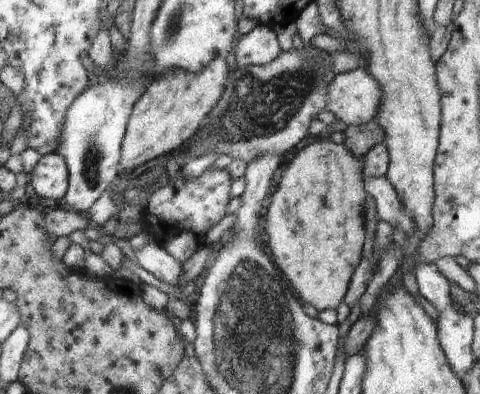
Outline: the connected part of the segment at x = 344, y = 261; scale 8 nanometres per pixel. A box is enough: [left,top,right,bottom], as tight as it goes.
[266,138,364,310]

